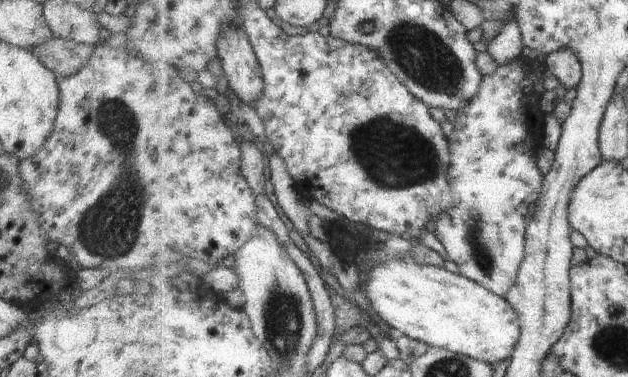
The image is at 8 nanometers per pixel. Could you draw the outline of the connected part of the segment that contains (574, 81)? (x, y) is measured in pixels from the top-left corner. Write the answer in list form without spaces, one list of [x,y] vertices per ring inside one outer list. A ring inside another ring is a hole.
[[[561,48],[545,57],[545,66],[550,74],[556,75],[568,90],[578,89],[582,84],[584,71],[581,58],[571,48]]]

